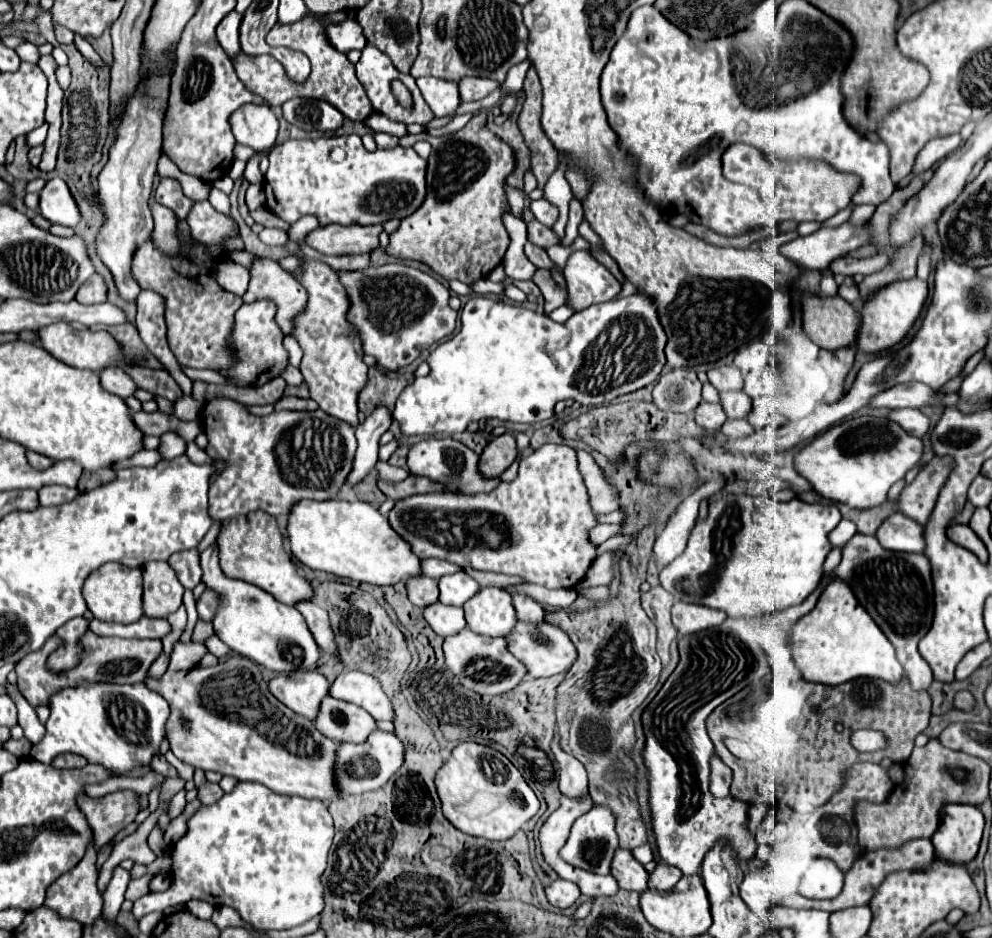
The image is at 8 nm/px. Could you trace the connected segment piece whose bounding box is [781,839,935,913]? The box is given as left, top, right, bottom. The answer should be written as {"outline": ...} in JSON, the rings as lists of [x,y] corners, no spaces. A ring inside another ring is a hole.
{"outline":[[[913,839],[897,849],[877,849],[877,851],[863,851],[863,855],[855,861],[855,865],[845,873],[845,887],[841,895],[825,901],[815,901],[815,899],[805,899],[801,895],[791,895],[783,899],[783,905],[797,907],[797,909],[823,909],[823,911],[841,911],[847,907],[857,907],[857,905],[869,905],[873,899],[873,893],[879,889],[879,885],[885,881],[887,875],[895,871],[927,871],[935,859],[935,851],[929,839]]]}

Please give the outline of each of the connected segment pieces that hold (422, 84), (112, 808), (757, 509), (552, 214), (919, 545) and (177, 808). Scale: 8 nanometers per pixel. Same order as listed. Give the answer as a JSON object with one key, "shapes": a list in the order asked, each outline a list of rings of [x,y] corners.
{"shapes":[[[[419,77],[417,85],[435,117],[453,115],[461,103],[455,83],[447,83],[437,77]]],[[[115,791],[97,799],[83,795],[79,799],[79,807],[95,831],[94,848],[98,853],[121,829],[135,821],[139,813],[139,793]]],[[[723,497],[709,505],[707,521],[697,521],[689,535],[687,549],[661,571],[661,585],[679,601],[719,609],[725,611],[727,617],[763,617],[791,605],[801,605],[823,577],[823,563],[833,547],[829,533],[839,521],[841,513],[835,505],[821,507],[799,501],[797,497],[787,503],[773,501],[771,497]]],[[[539,199],[539,201],[531,201],[531,213],[535,215],[535,219],[539,221],[539,223],[543,223],[545,227],[551,227],[555,221],[557,221],[557,217],[559,217],[559,211],[557,211],[557,207],[555,205],[551,205],[547,199]]],[[[903,513],[891,515],[877,531],[879,543],[889,551],[925,553],[925,529]]],[[[179,791],[173,799],[171,799],[171,803],[169,803],[169,811],[167,811],[167,815],[171,817],[171,819],[175,819],[175,817],[179,817],[181,813],[183,813],[183,809],[185,809],[185,805],[187,805],[187,801],[185,801],[185,791]]]]}

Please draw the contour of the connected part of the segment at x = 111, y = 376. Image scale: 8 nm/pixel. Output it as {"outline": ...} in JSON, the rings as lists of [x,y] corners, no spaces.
{"outline":[[[109,367],[109,369],[101,371],[101,385],[103,385],[103,389],[107,389],[113,395],[119,395],[121,399],[133,397],[135,391],[139,391],[137,383],[121,367],[117,367],[117,369]]]}

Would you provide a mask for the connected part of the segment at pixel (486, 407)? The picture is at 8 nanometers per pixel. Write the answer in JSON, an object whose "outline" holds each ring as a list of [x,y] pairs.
{"outline":[[[635,293],[635,295],[623,297],[623,299],[615,299],[615,301],[607,301],[607,303],[597,303],[593,307],[587,307],[583,311],[573,313],[565,323],[557,323],[557,321],[549,319],[547,315],[537,315],[537,313],[525,309],[525,307],[505,305],[501,301],[493,301],[493,299],[487,299],[487,297],[473,295],[467,301],[467,305],[463,307],[463,311],[461,311],[461,331],[455,337],[451,337],[449,341],[441,343],[427,357],[427,363],[431,367],[429,375],[427,377],[415,377],[415,381],[403,389],[403,393],[397,399],[393,417],[399,421],[399,427],[401,427],[403,435],[437,435],[437,433],[453,435],[453,433],[463,433],[469,423],[481,421],[481,419],[503,419],[503,421],[513,421],[513,423],[537,423],[537,421],[549,419],[555,413],[555,403],[561,401],[561,399],[569,399],[571,397],[571,399],[579,401],[581,405],[595,407],[595,405],[609,403],[609,401],[613,401],[619,395],[637,391],[637,389],[641,389],[641,387],[645,387],[649,383],[655,383],[655,379],[659,377],[661,369],[667,363],[667,359],[665,359],[665,345],[667,345],[667,335],[665,335],[665,329],[659,323],[655,301],[649,295],[645,295],[645,293]]]}

